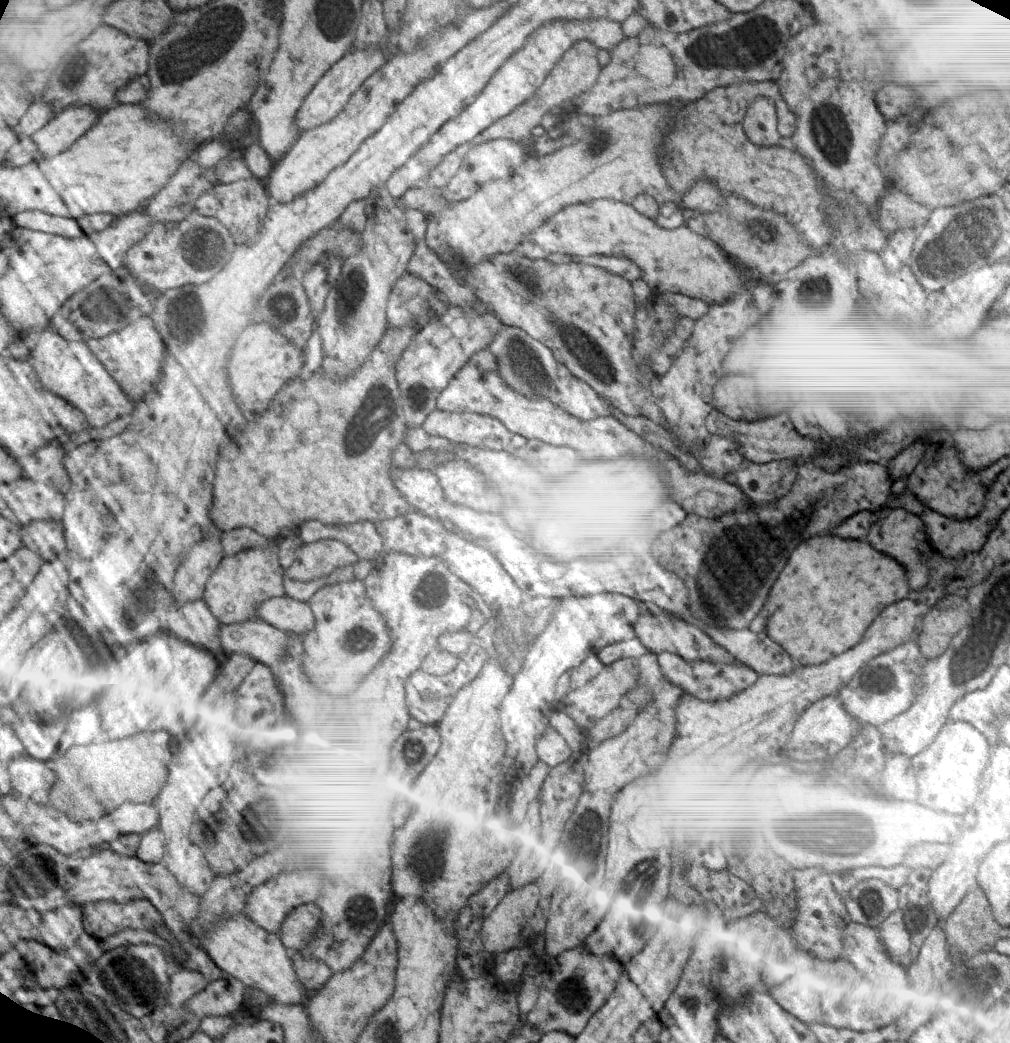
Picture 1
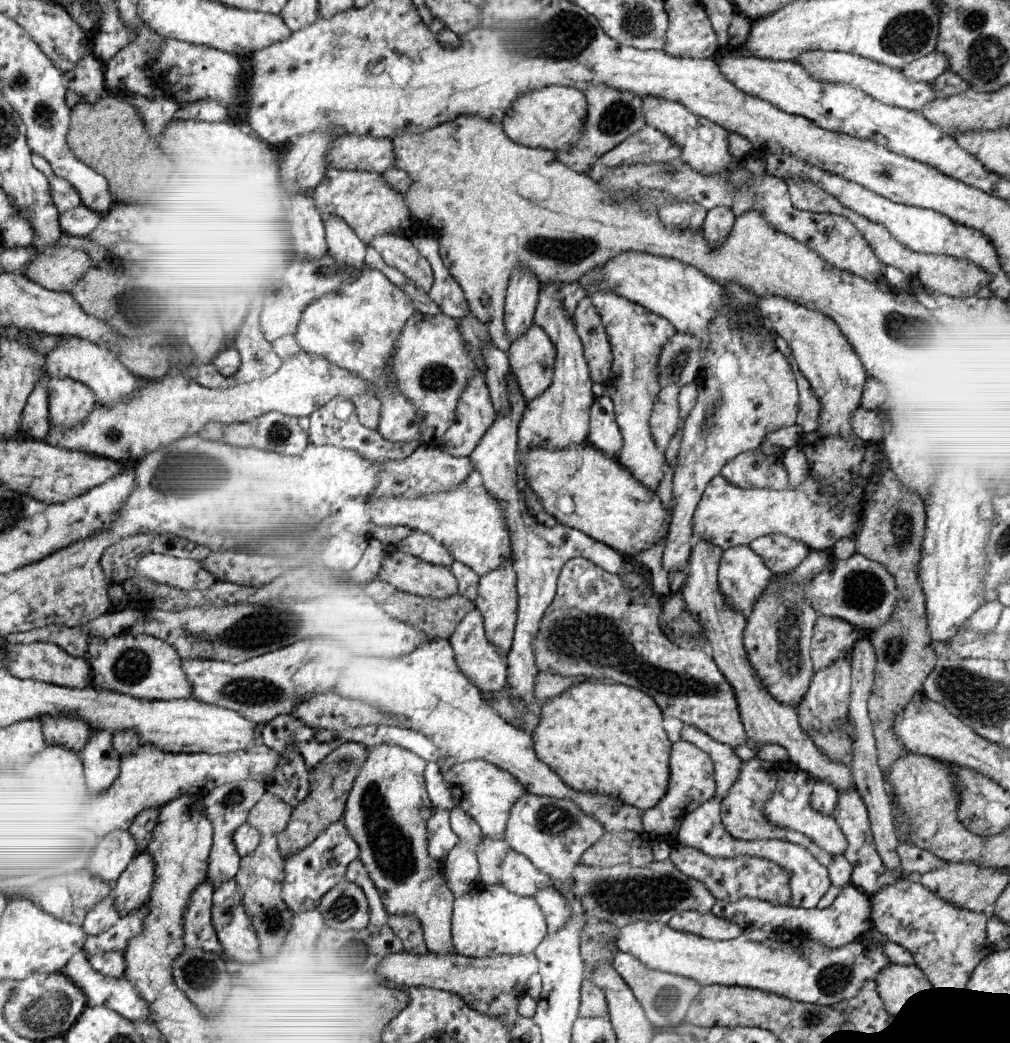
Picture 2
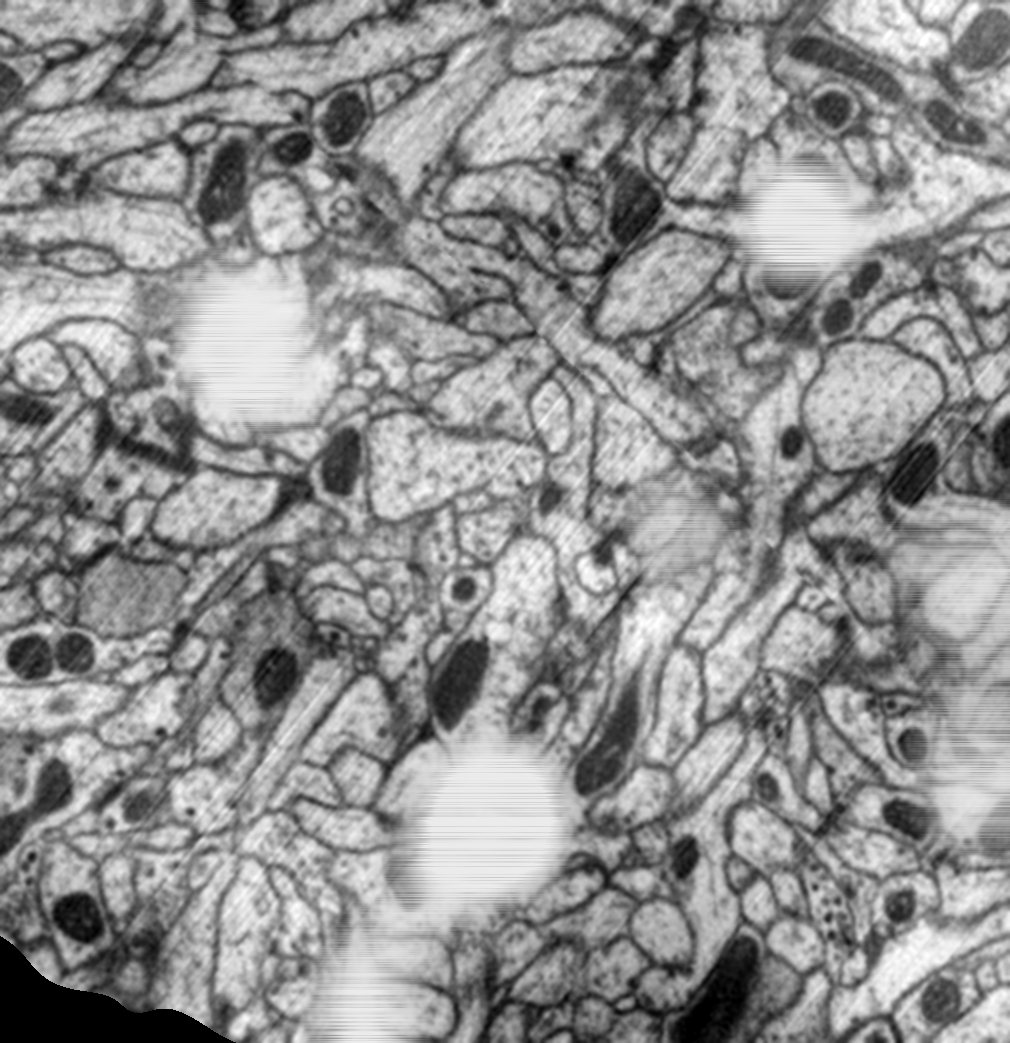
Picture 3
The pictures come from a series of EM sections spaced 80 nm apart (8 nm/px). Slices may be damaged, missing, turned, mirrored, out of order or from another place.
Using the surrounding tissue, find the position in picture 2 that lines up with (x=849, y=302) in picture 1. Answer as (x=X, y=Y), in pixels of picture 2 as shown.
(x=873, y=625)

